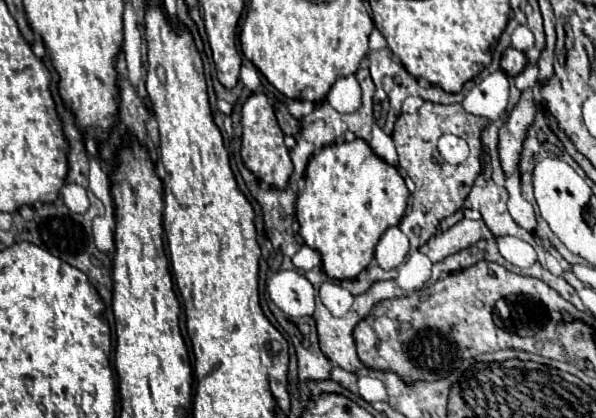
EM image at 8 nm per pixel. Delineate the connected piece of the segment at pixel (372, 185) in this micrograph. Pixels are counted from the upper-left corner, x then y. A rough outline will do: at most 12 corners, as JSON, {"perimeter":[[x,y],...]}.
{"perimeter":[[356,138],[324,146],[296,202],[330,278],[356,278],[410,192]]}

